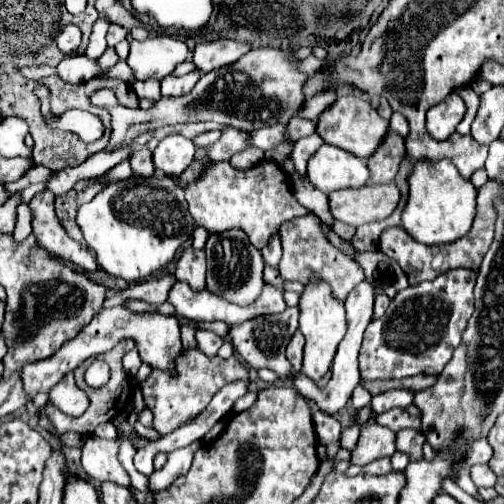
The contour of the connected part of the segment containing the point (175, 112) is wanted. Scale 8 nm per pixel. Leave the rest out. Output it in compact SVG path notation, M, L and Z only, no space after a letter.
M256 48L244 54L240 60L236 60L230 66L212 70L208 74L202 74L198 84L190 94L184 94L180 98L160 98L150 110L142 108L124 108L114 106L110 108L112 114L112 138L108 148L132 140L134 136L154 130L166 124L178 124L178 122L202 122L212 120L220 124L228 124L240 130L258 130L272 124L288 124L290 118L298 114L298 110L304 106L304 84L308 80L306 74L298 70L296 58L292 58L292 50L280 50L280 48Z

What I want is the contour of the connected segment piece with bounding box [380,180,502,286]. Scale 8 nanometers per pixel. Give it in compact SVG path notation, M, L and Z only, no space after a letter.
M494 180L486 182L480 190L478 190L478 208L476 208L476 218L472 224L472 230L452 242L452 244L444 244L444 246L426 246L416 242L404 228L390 228L384 230L384 234L380 236L380 252L384 252L388 258L396 260L400 264L400 268L408 274L408 280L412 286L424 282L424 280L432 280L438 274L444 274L446 270L464 266L464 268L472 268L478 270L490 242L492 242L492 234L494 234L494 222L496 222L496 210L492 206L492 198L496 198L496 194L502 194L502 186Z

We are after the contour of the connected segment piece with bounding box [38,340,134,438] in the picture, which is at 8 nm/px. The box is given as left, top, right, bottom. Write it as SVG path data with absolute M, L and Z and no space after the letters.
M124 340L124 342L116 344L112 350L104 352L104 354L100 354L100 356L94 356L94 358L98 358L98 360L104 360L104 362L110 366L110 380L108 380L108 384L102 386L102 388L90 388L90 386L84 382L84 372L86 372L86 368L94 362L94 358L86 360L84 364L80 364L80 366L74 370L76 386L78 386L80 390L84 390L84 392L88 394L88 398L90 398L90 406L88 406L88 410L86 410L80 418L66 416L64 412L52 408L50 404L46 404L46 406L42 406L42 408L38 410L38 414L46 414L46 416L48 416L48 422L52 424L52 436L54 436L54 438L60 438L60 436L66 434L66 432L78 432L78 434L82 434L82 436L88 436L88 434L92 434L92 432L98 428L98 424L108 422L108 420L112 420L114 416L118 416L120 412L124 412L124 408L126 408L126 404L128 404L128 398L130 398L130 380L128 380L128 374L126 374L124 368L122 368L122 356L124 356L124 352L130 352L132 348L134 348L134 342Z

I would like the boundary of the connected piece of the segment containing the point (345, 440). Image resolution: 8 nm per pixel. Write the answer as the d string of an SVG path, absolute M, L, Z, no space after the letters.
M353 423L348 428L346 428L340 437L340 447L353 451L355 448L358 437L360 435L360 426L358 424Z

